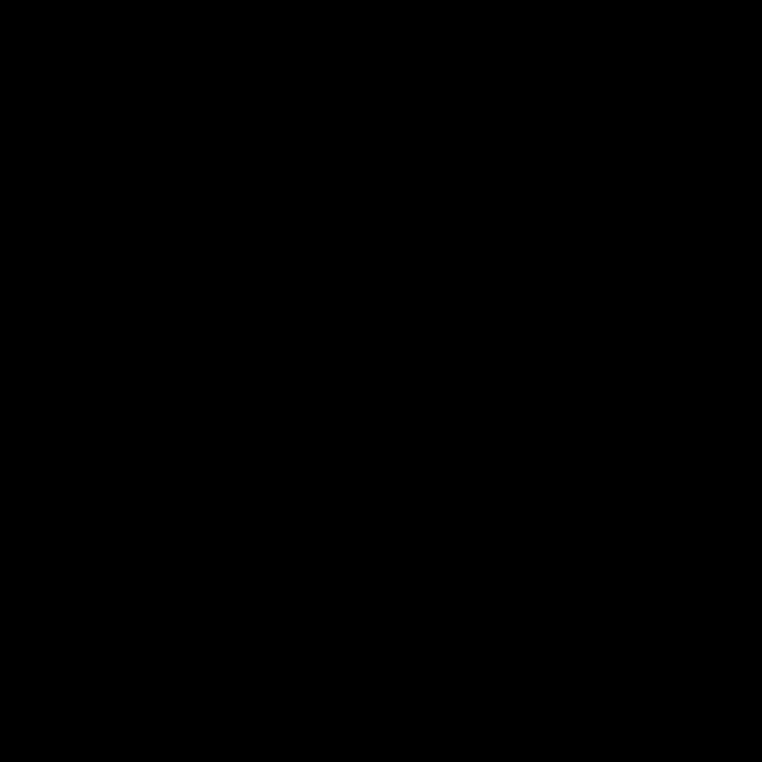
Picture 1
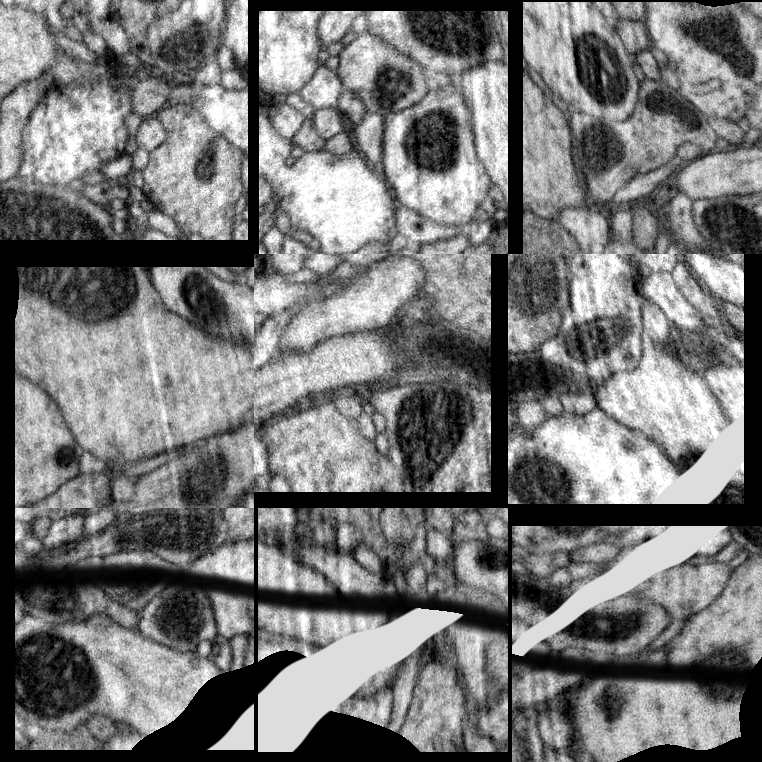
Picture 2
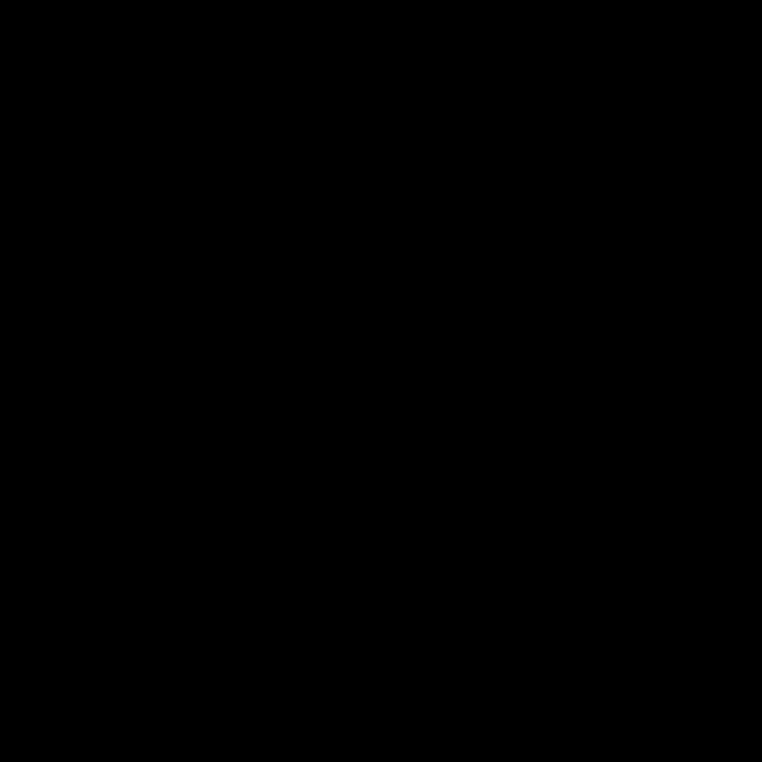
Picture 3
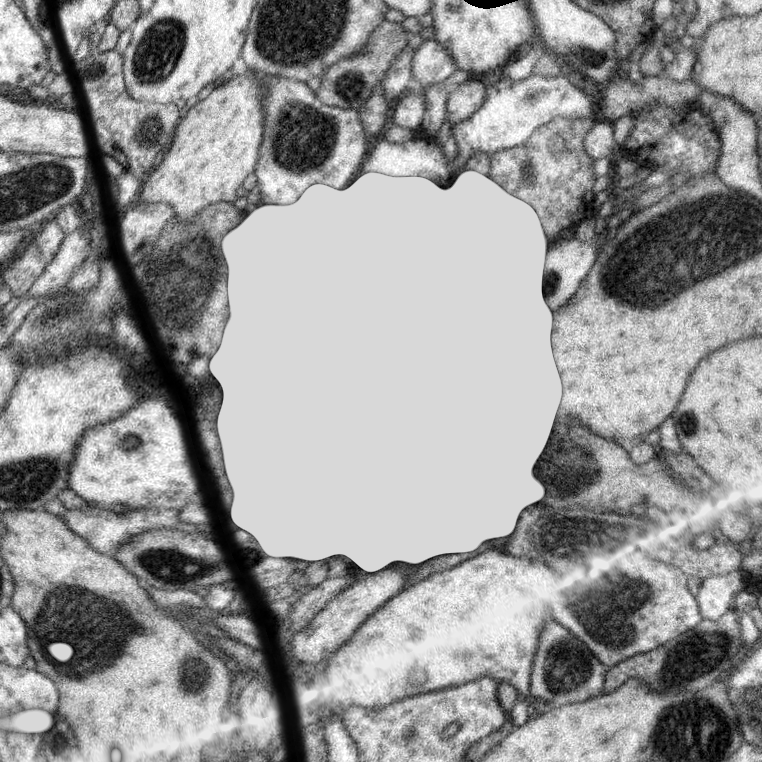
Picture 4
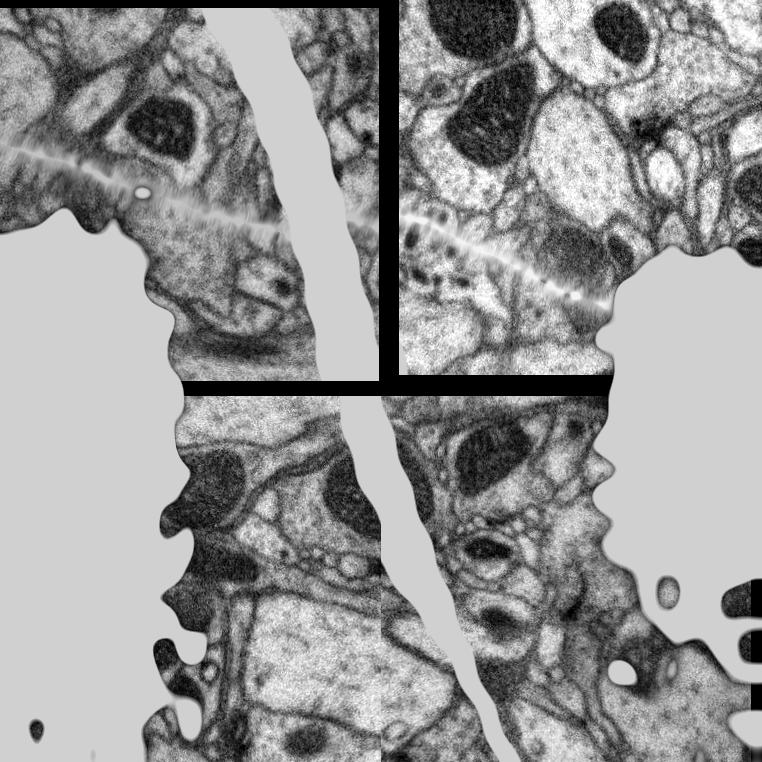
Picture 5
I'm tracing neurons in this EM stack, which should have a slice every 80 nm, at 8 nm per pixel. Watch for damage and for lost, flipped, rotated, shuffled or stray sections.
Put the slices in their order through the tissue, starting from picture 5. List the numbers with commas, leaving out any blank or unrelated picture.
5, 4, 2

